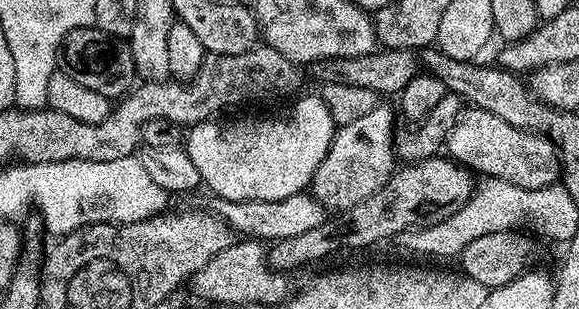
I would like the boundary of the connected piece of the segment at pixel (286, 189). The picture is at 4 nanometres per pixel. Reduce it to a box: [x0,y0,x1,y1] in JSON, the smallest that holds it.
[186,94,338,202]

